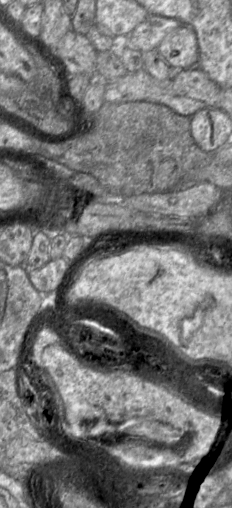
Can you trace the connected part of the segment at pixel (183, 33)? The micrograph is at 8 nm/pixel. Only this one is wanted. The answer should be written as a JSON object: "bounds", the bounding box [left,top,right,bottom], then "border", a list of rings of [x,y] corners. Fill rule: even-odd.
{"bounds":[156,25,198,69],"border":[[[180,25],[170,31],[156,50],[173,69],[187,69],[198,65],[197,36],[190,26]]]}

